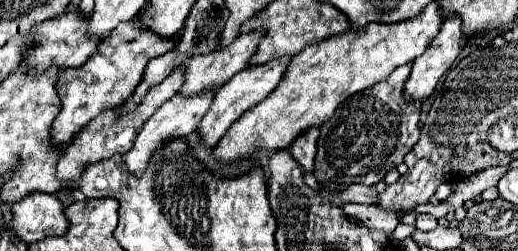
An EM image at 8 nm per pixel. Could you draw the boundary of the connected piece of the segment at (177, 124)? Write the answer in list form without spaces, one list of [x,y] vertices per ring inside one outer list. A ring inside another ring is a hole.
[[[203,92],[203,94],[197,94],[197,96],[189,96],[189,98],[185,98],[181,94],[175,94],[169,102],[165,102],[153,114],[153,118],[149,118],[145,122],[145,126],[141,128],[141,132],[137,136],[135,146],[127,154],[123,154],[123,160],[127,164],[129,174],[135,174],[139,178],[145,172],[145,166],[149,164],[149,160],[157,152],[157,148],[161,148],[165,142],[171,142],[171,140],[177,140],[177,138],[185,138],[191,132],[195,132],[197,130],[197,124],[201,122],[201,118],[205,116],[205,112],[209,110],[213,96],[215,94],[209,94],[209,92]]]

